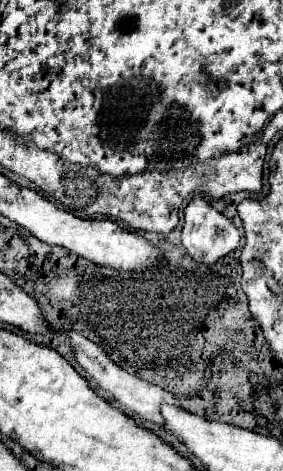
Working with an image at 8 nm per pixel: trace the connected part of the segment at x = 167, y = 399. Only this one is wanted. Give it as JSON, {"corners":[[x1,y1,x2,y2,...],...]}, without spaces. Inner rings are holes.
{"corners":[[71,332,71,344,73,344,73,348,75,348,75,358,77,358,77,362,95,378,97,386,99,386,101,390,113,394,123,406,131,408,131,410,137,412,141,418,163,426,165,420,163,420,163,416,161,416,161,404,179,406,179,400,177,400,171,392,167,392,167,390,163,390,163,388,159,388,159,386,155,386,155,384,151,384,151,382,145,382,145,380,141,380,141,378,137,378,137,376,131,376,129,372,125,372,123,368,119,368,119,366,105,354,103,348,99,348,97,344,93,344,93,342,91,342,89,338,85,338,83,334]]}

